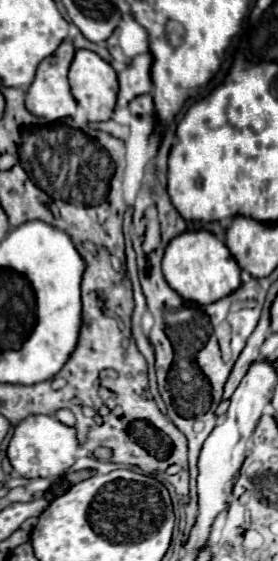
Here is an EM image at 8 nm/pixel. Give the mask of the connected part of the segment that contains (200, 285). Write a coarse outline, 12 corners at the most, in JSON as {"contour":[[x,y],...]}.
{"contour":[[204,229],[168,243],[162,273],[200,305],[240,287],[240,267]]}

